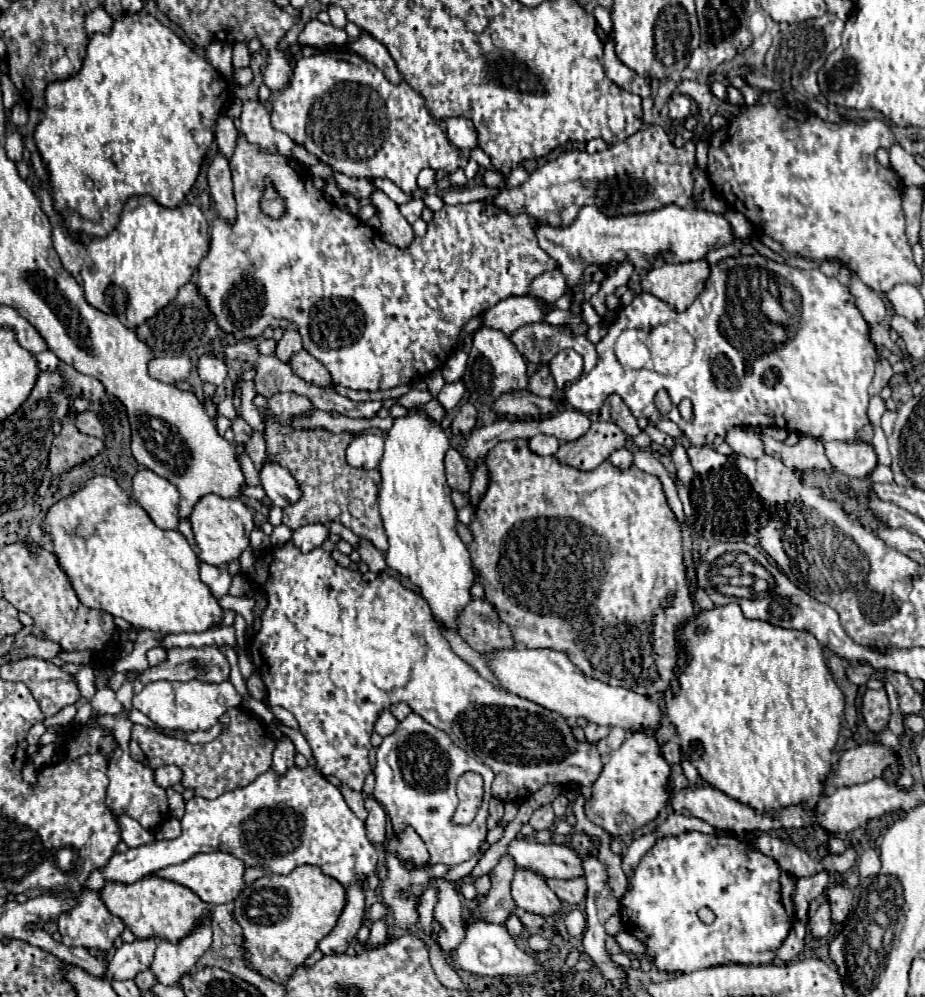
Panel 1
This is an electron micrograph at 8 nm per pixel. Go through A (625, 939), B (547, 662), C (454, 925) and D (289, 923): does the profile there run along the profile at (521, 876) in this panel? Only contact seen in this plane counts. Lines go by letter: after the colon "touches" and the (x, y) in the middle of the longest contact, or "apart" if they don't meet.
A: apart
B: apart
C: apart
D: apart

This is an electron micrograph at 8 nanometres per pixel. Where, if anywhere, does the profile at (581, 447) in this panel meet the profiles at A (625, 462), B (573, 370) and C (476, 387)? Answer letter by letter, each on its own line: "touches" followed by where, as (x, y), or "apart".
A: touches (615, 450)
B: apart
C: apart

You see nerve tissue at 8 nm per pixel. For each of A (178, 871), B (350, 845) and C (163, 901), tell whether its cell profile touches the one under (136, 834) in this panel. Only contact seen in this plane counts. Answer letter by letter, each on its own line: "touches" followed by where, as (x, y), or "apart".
A: apart
B: touches (141, 844)
C: apart

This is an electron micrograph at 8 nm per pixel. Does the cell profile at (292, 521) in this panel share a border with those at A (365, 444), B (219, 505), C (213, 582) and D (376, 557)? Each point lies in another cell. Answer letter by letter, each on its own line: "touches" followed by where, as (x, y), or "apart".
A: touches (350, 464)
B: apart
C: apart
D: touches (372, 543)

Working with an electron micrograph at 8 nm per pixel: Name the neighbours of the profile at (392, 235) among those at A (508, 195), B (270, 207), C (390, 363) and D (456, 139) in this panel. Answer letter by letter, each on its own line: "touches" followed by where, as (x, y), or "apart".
A: apart
B: apart
C: touches (392, 244)
D: apart

